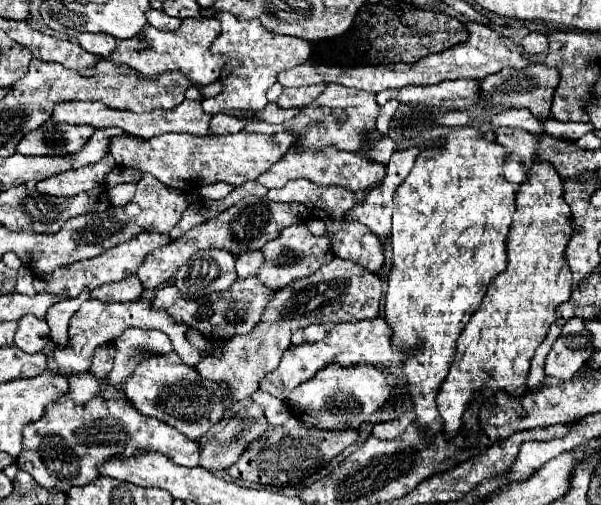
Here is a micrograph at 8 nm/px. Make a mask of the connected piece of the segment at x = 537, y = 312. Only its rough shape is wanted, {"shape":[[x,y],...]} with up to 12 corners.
{"shape":[[533,161],[507,269],[457,341],[437,407],[527,393],[531,357],[571,297],[563,181]]}

